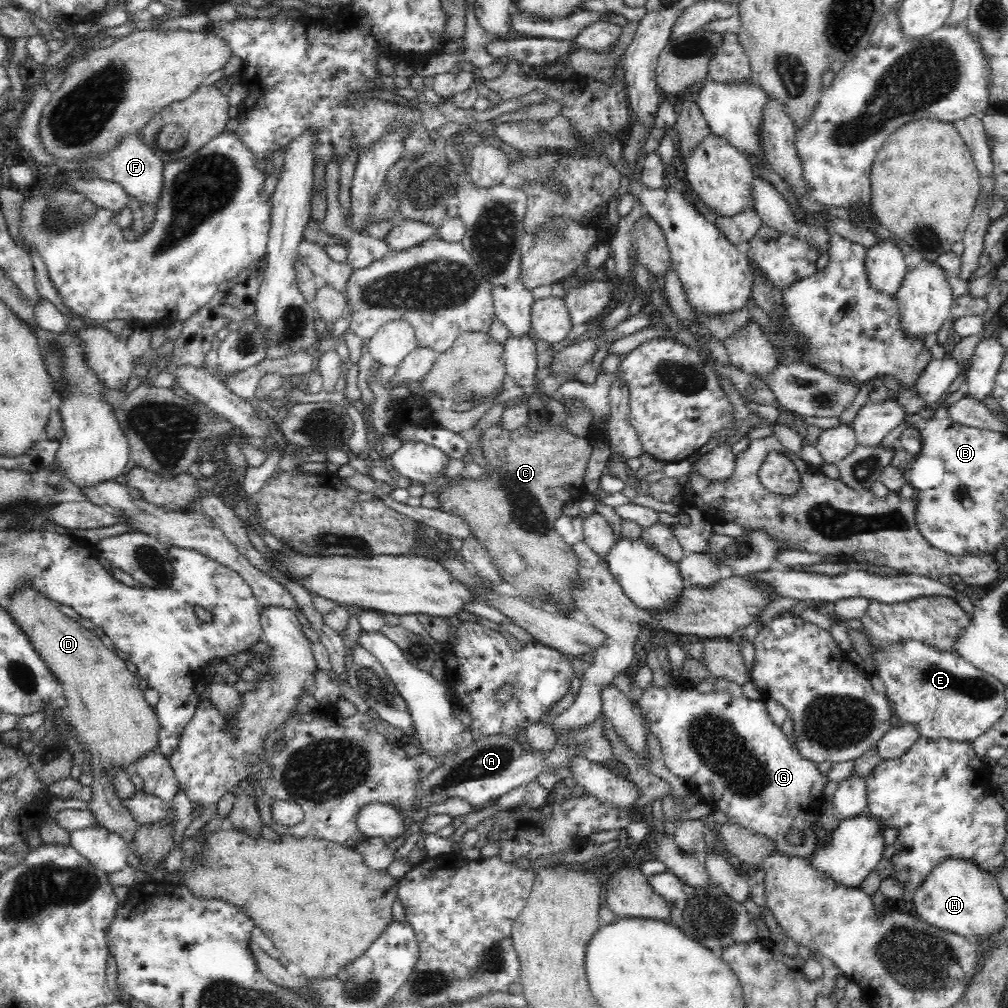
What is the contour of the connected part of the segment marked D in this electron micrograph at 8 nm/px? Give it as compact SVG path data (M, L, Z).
M33 586L18 589L14 596L5 603L7 614L14 619L15 624L23 630L23 634L30 639L31 646L48 665L52 675L60 681L63 695L66 697L67 719L77 733L79 741L90 756L89 771L92 772L91 800L89 810L96 817L95 820L104 828L117 832L127 843L132 842L139 825L124 808L115 788L111 783L111 774L116 771L132 772L136 761L142 756L159 748L159 722L156 711L145 699L144 691L138 687L136 678L128 671L126 662L117 653L104 647L99 636L89 629L79 625L72 618L60 612L56 603L38 594Z

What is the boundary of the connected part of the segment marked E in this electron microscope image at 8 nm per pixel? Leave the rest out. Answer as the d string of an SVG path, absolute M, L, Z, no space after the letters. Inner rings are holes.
M912 639L872 653L886 695L894 702L895 715L914 725L918 737L971 743L1006 712L1006 685L978 670L955 651L942 653Z

